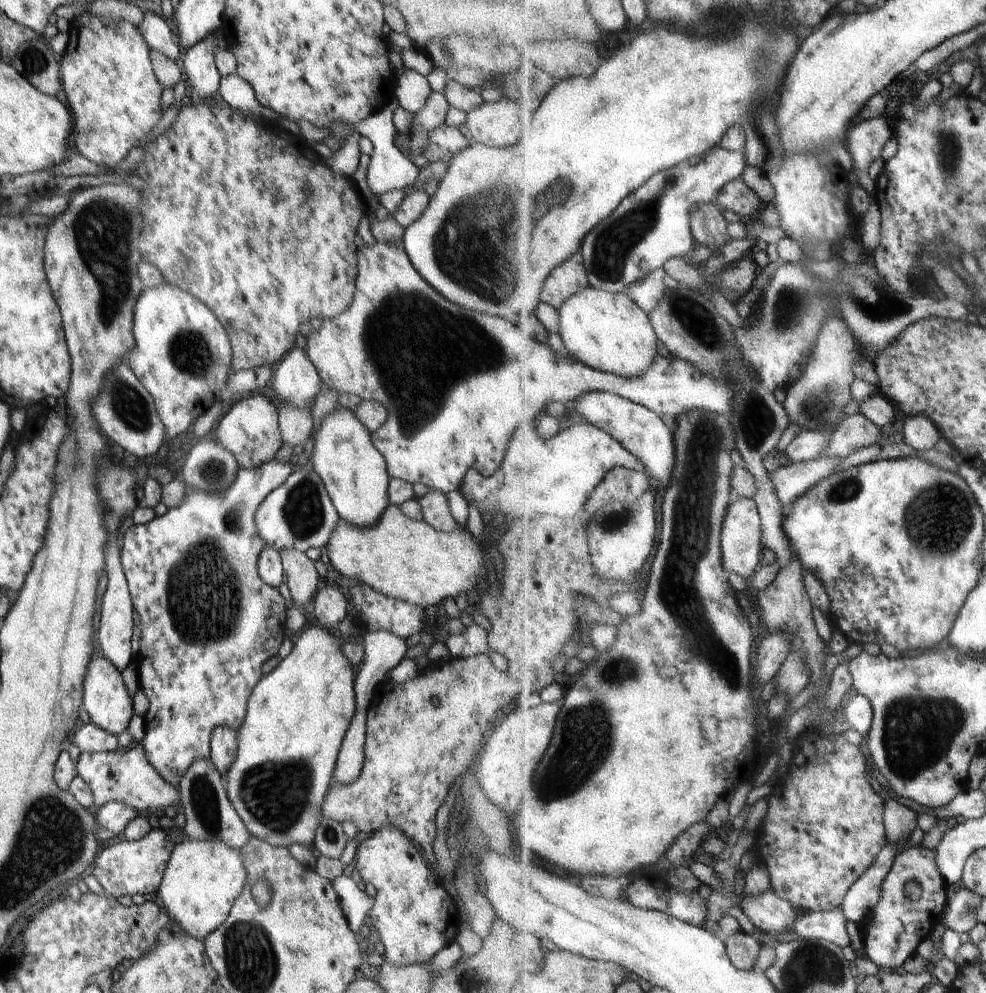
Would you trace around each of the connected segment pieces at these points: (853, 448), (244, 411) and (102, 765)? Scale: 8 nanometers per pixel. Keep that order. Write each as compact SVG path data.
M864 414L850 415L836 426L830 446L821 458L848 458L868 446L882 444L884 435L883 429Z
M258 393L235 400L228 414L218 422L213 436L220 446L224 446L236 458L240 467L256 468L260 464L274 460L276 453L283 446L277 423L274 404Z
M142 740L134 742L131 750L126 748L121 751L80 754L76 773L85 784L88 784L94 800L94 809L106 802L116 801L136 811L156 808L163 813L168 806L177 805L180 801L179 790L170 786L166 780L162 780L156 768L146 760Z

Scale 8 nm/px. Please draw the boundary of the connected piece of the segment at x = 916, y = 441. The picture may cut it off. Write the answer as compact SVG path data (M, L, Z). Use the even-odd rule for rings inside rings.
M924 414L905 418L905 442L915 450L932 450L944 438L938 424Z

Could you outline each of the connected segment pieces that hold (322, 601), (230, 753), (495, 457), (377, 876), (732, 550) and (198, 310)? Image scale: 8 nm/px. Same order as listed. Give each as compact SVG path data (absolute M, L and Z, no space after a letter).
M332 586L322 588L314 596L314 614L319 623L331 632L337 632L337 625L348 615L348 606L343 592Z
M228 726L214 728L210 736L210 759L218 772L226 777L237 754L237 734Z
M373 240L370 242L370 245L366 244L363 248L357 250L356 262L357 278L350 308L335 318L324 319L322 327L319 330L314 329L306 338L307 348L305 352L310 362L318 370L323 386L326 386L328 390L336 393L350 393L366 401L374 400L380 402L386 408L388 414L386 422L384 422L384 425L379 430L372 432L370 436L372 436L372 444L374 444L374 447L380 452L384 462L386 462L390 479L401 479L410 484L422 483L429 489L438 490L444 495L460 491L462 480L469 469L476 470L483 476L491 476L500 468L500 464L504 462L504 456L508 452L510 440L517 431L521 429L532 430L537 425L540 417L544 413L549 412L555 403L565 410L571 407L583 395L590 392L610 392L653 409L654 412L661 416L670 416L678 420L686 412L694 410L716 412L716 414L726 416L726 418L732 415L732 404L734 404L734 398L736 398L734 388L728 382L720 380L718 376L712 376L712 374L706 374L706 372L698 370L692 362L688 362L688 360L684 360L680 356L671 353L669 355L661 354L656 362L654 362L654 366L650 368L650 372L646 370L646 374L632 376L632 378L618 376L618 374L594 370L594 368L590 368L590 366L586 366L586 364L577 360L566 360L564 356L560 356L549 344L542 344L542 341L538 341L532 331L526 334L519 330L514 323L500 316L489 316L482 312L472 312L469 309L468 312L466 312L466 309L462 310L462 306L453 304L442 294L438 294L426 280L422 279L422 276L418 274L410 263L402 240L391 242L377 242Z
M382 826L378 828L378 832L372 832L368 838L364 838L356 850L356 862L356 876L372 884L376 889L373 898L374 906L368 912L368 916L374 924L375 936L381 939L386 950L385 960L394 966L422 964L431 960L442 948L455 942L462 925L456 902L447 892L438 875L432 874L425 858L398 828Z
M754 497L739 498L733 500L729 507L729 516L726 518L725 531L723 532L723 552L725 566L732 573L743 577L744 580L755 576L764 563L763 548L765 534L761 512L758 510L758 502Z
M167 283L146 288L140 292L132 308L132 320L134 348L126 354L126 362L152 396L158 416L166 428L166 438L174 438L212 407L216 398L219 398L220 394L226 390L228 374L232 371L230 340L222 324L206 304L203 304L196 296Z

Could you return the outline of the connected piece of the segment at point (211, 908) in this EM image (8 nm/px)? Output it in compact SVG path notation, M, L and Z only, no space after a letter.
M188 840L174 846L157 892L171 920L190 937L203 941L224 924L244 882L246 872L238 850L222 840Z

